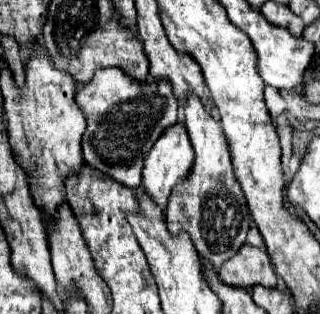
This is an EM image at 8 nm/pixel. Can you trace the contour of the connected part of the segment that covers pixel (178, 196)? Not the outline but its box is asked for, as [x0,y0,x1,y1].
[167,95,249,267]

